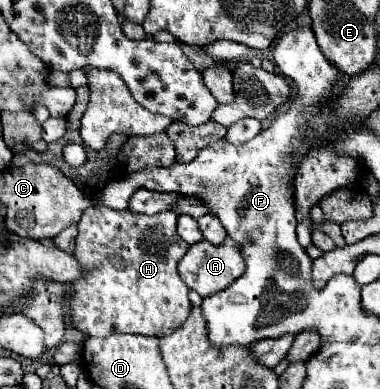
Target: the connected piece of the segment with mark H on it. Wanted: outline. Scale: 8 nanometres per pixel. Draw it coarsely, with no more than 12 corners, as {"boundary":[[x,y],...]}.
{"boundary":[[92,204],[68,290],[84,336],[162,338],[192,304],[178,214]]}

